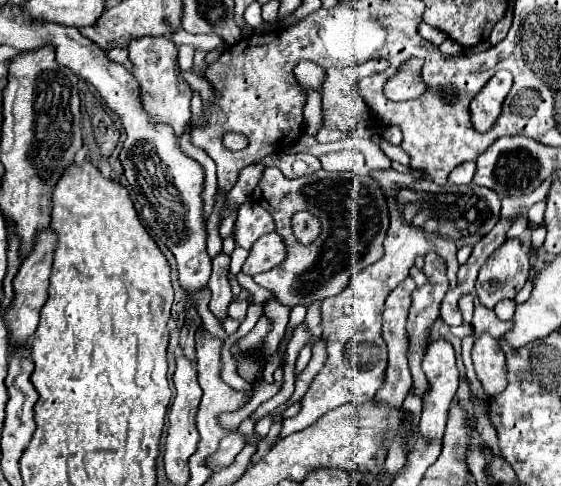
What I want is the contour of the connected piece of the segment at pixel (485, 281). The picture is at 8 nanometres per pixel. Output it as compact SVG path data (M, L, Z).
M518 237L506 239L500 249L488 257L476 279L476 295L488 309L502 299L514 299L528 279L528 253Z

